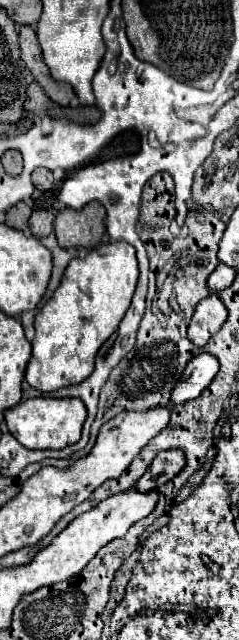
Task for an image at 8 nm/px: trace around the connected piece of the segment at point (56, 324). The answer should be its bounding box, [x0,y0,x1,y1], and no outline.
[25,242,139,392]

